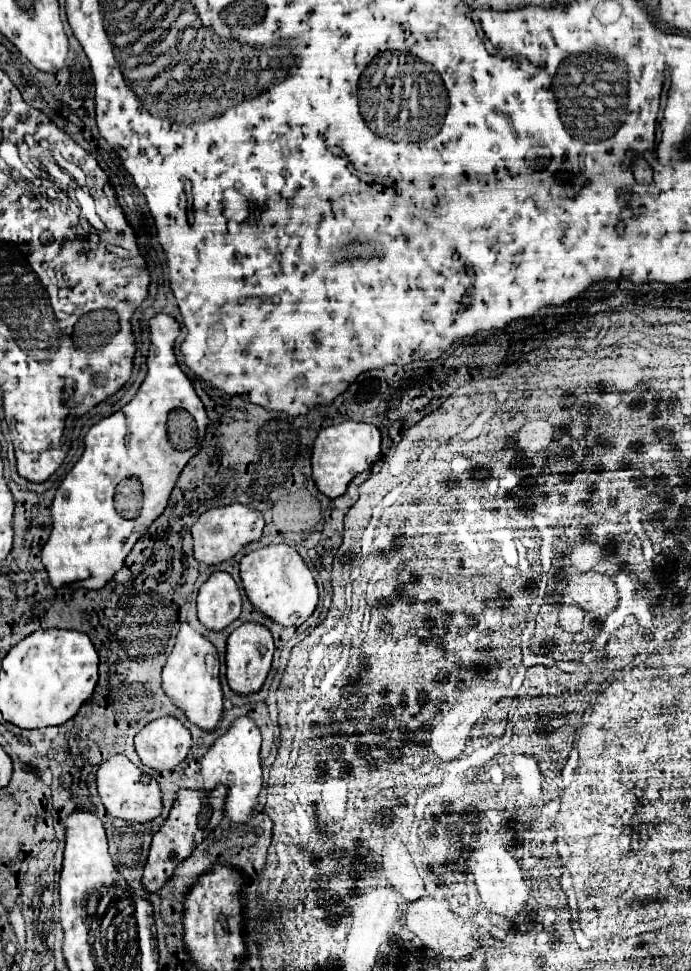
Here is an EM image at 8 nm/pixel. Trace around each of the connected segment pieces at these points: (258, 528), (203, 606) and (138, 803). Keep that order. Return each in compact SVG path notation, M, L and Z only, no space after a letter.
M229 504L221 508L211 508L205 514L199 516L199 520L193 524L193 556L201 564L217 566L229 558L233 558L243 546L257 542L261 538L265 520L259 512L255 512L251 506L243 504Z
M215 572L201 586L197 598L197 618L199 622L221 632L241 614L241 594L235 580L227 572Z
M115 754L107 762L101 764L101 768L97 772L97 790L99 790L99 796L101 796L107 812L121 820L145 824L145 822L155 820L163 810L163 800L161 800L161 790L159 790L157 780L143 774L123 754Z

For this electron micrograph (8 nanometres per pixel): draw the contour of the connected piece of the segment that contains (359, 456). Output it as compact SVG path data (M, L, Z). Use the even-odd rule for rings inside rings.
M343 422L339 426L329 426L325 430L321 430L315 438L315 446L313 446L313 480L315 486L321 494L325 494L327 498L339 498L345 494L349 482L369 470L381 456L379 450L381 444L381 434L375 426L371 424L361 424L361 422Z

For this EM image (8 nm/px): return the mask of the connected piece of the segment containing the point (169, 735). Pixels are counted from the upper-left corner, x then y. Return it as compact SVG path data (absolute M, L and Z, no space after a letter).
M173 716L149 722L135 736L135 750L141 762L153 770L171 770L181 764L191 750L191 734Z

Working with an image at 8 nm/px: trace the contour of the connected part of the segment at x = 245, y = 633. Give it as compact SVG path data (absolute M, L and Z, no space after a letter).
M247 622L239 626L227 640L227 682L229 688L237 694L253 694L259 692L273 662L273 636L271 632L261 626Z

